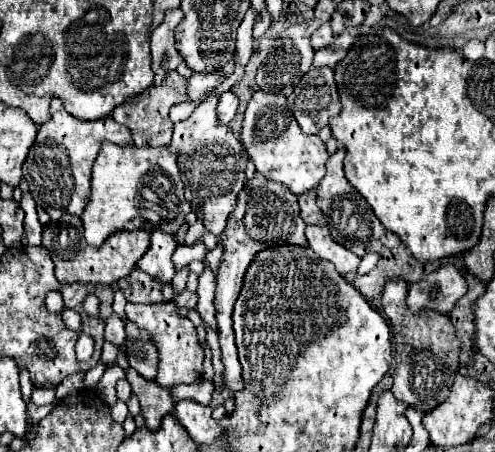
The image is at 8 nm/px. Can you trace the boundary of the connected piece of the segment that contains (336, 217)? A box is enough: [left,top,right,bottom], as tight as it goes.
[317,148,385,256]

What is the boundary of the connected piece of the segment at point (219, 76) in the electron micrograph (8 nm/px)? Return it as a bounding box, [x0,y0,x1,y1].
[187,58,235,102]

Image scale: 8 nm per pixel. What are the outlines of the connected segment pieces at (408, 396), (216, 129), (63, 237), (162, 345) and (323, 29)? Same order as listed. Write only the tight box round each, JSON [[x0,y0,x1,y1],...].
[[381,278,459,412],[171,96,247,234],[41,212,149,284],[125,302,203,388],[311,22,333,50]]

